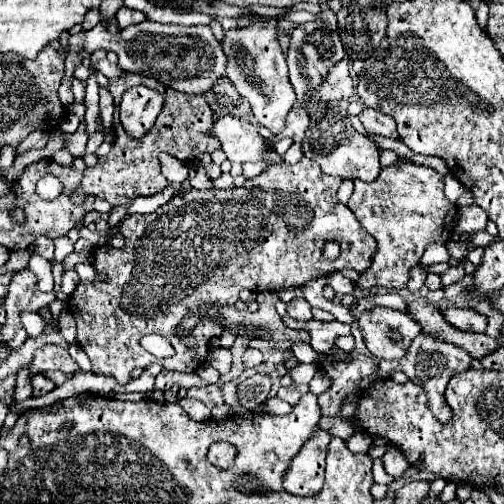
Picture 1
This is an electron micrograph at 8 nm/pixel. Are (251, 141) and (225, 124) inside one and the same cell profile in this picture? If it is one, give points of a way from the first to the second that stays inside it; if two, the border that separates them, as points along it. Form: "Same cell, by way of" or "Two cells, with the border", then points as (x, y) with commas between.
Same cell, by way of (239, 131)

